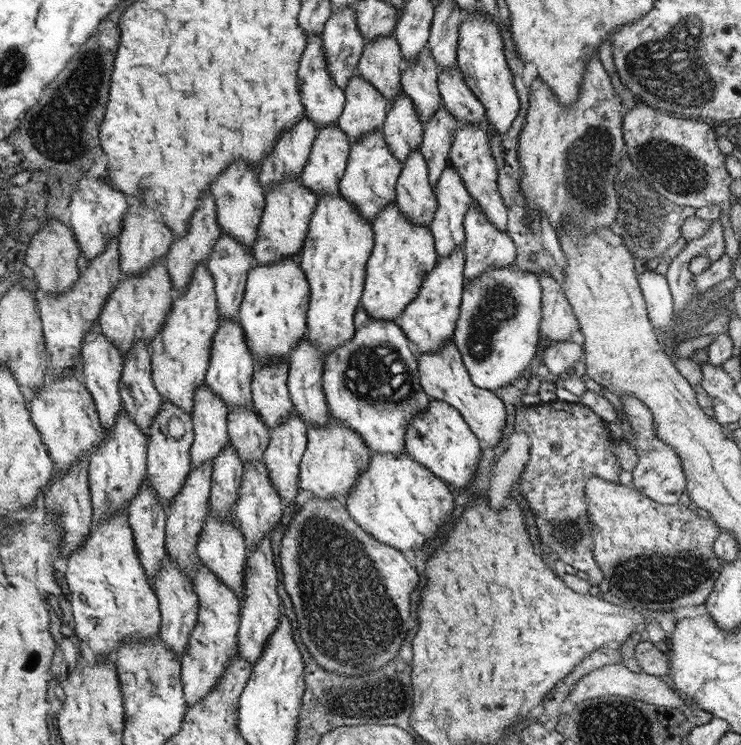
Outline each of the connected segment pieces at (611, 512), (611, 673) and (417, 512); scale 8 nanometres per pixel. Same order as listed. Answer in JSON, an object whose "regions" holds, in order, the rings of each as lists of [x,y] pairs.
{"regions":[[[[589,478],[585,482],[585,502],[587,502],[587,520],[591,522],[595,562],[609,584],[609,592],[617,596],[623,602],[623,606],[633,610],[669,612],[681,606],[703,604],[715,590],[715,584],[723,570],[719,558],[713,552],[713,544],[719,536],[715,520],[697,518],[695,510],[687,504],[685,506],[655,504],[655,500],[649,500],[635,488],[611,484],[599,478]]],[[[609,664],[609,666],[603,666],[603,668],[595,670],[595,672],[587,674],[581,682],[577,682],[577,686],[571,690],[567,700],[577,706],[577,704],[581,704],[587,698],[599,698],[599,696],[609,696],[609,694],[611,696],[619,694],[619,696],[625,696],[625,698],[635,698],[635,700],[641,700],[641,702],[647,702],[647,704],[665,706],[665,708],[681,708],[687,702],[673,688],[669,688],[661,678],[647,676],[643,672],[629,672],[621,664]]],[[[405,450],[397,456],[371,454],[365,474],[359,476],[359,482],[355,482],[355,488],[351,488],[343,504],[351,514],[351,520],[355,520],[367,534],[403,554],[407,550],[419,550],[425,542],[435,538],[453,512],[447,484],[443,484],[439,476],[427,472],[423,464],[415,464]]]]}

